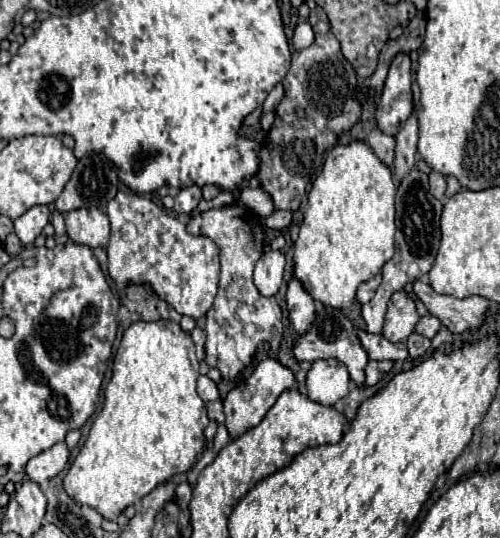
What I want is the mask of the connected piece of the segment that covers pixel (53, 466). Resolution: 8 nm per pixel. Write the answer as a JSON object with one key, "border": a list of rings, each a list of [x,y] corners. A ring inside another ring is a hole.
{"border":[[[56,443],[50,449],[38,453],[36,457],[32,457],[28,461],[26,475],[36,483],[48,481],[48,479],[56,477],[66,467],[68,455],[70,455],[70,451],[68,451],[66,443]]]}

